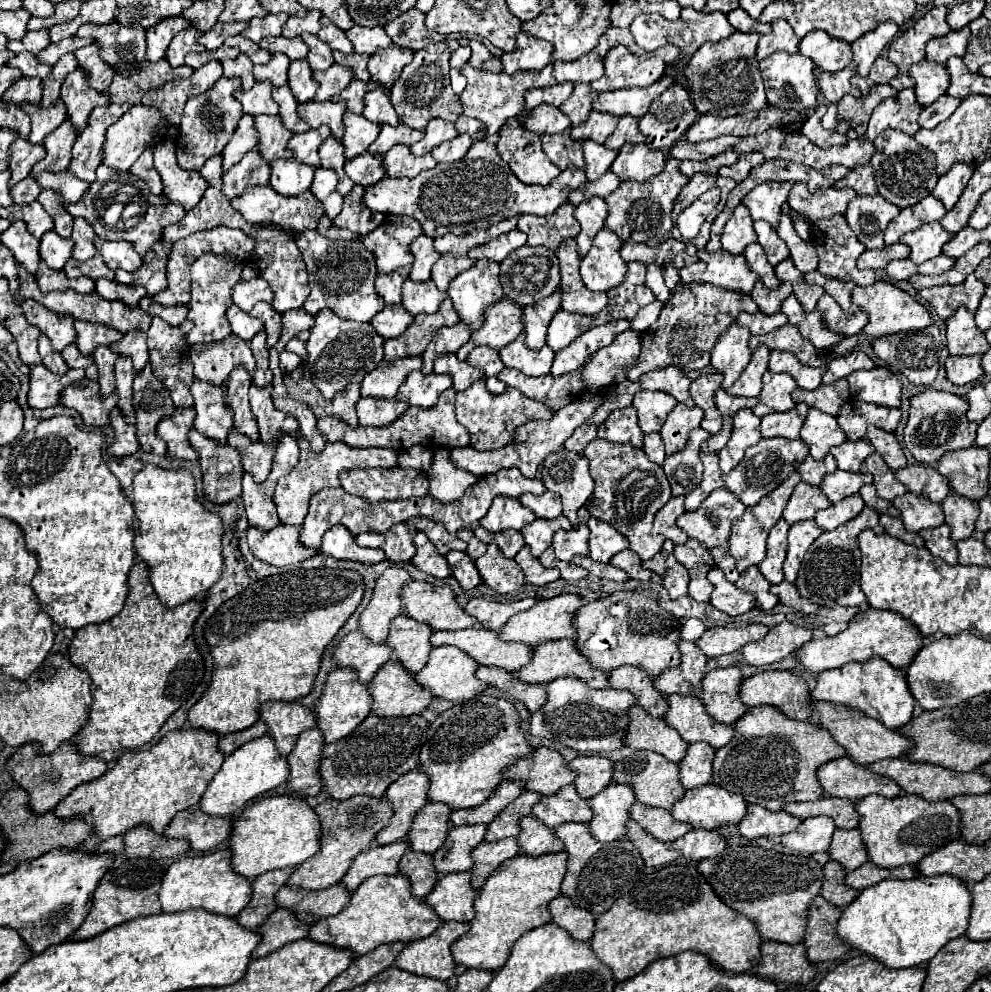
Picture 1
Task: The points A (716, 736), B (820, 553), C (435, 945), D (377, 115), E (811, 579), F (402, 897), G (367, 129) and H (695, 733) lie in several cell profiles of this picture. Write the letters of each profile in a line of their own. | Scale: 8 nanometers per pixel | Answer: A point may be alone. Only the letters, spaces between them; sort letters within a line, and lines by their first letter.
A H
B E
C
D
F
G

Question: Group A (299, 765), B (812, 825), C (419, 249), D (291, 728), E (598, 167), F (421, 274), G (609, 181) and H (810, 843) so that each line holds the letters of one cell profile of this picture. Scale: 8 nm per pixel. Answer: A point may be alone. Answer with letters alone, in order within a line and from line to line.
A
B H
C F
D
E
G

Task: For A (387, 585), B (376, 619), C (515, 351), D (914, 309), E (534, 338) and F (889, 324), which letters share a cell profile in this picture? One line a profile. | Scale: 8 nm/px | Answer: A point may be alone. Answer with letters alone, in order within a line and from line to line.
A B
C
D F
E

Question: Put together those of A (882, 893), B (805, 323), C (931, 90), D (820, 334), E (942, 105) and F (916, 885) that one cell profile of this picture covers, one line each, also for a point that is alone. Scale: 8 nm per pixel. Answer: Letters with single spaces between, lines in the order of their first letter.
A F
B D
C
E

